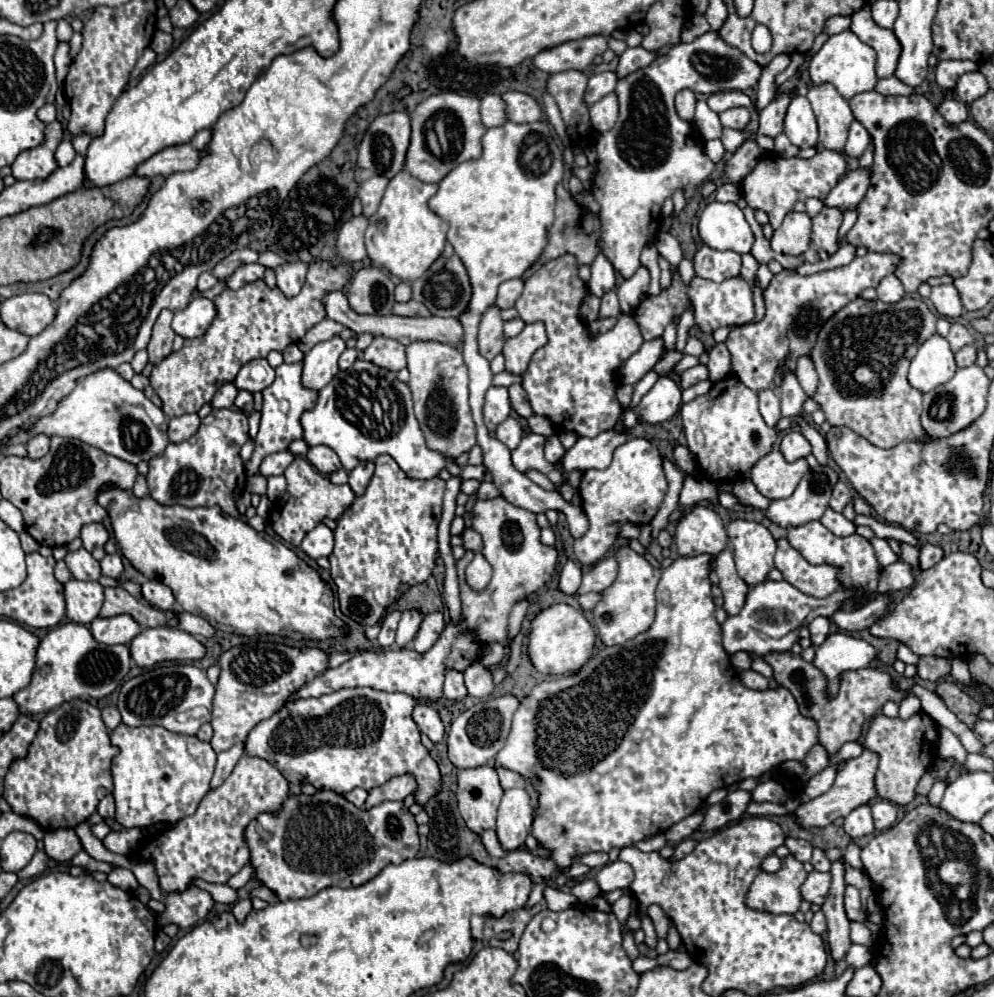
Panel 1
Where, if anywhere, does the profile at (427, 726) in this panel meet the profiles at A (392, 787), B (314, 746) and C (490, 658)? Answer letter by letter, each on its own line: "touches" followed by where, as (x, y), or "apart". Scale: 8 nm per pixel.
A: apart
B: touches (413, 718)
C: apart

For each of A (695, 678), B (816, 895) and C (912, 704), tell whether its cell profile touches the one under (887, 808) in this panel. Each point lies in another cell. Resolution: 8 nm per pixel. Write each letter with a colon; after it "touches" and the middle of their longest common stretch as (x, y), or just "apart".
A: apart
B: apart
C: apart

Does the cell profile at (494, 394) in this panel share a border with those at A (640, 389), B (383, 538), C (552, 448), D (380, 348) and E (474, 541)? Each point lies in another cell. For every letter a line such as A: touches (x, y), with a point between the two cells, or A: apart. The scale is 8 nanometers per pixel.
A: apart
B: apart
C: apart
D: apart
E: apart

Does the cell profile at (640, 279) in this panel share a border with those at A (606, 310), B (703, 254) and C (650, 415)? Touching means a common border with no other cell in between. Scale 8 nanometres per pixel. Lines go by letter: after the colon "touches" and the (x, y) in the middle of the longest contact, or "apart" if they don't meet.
A: touches (618, 301)
B: apart
C: apart

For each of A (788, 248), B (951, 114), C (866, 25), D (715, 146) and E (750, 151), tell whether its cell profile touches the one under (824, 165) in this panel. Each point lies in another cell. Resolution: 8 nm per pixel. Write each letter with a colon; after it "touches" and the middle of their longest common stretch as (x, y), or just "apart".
A: touches (782, 220)
B: apart
C: apart
D: apart
E: touches (751, 169)

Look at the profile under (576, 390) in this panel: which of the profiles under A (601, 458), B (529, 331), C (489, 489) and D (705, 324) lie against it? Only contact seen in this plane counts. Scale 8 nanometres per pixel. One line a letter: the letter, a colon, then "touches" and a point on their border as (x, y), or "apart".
A: touches (596, 435)
B: touches (539, 347)
C: apart
D: touches (638, 327)

